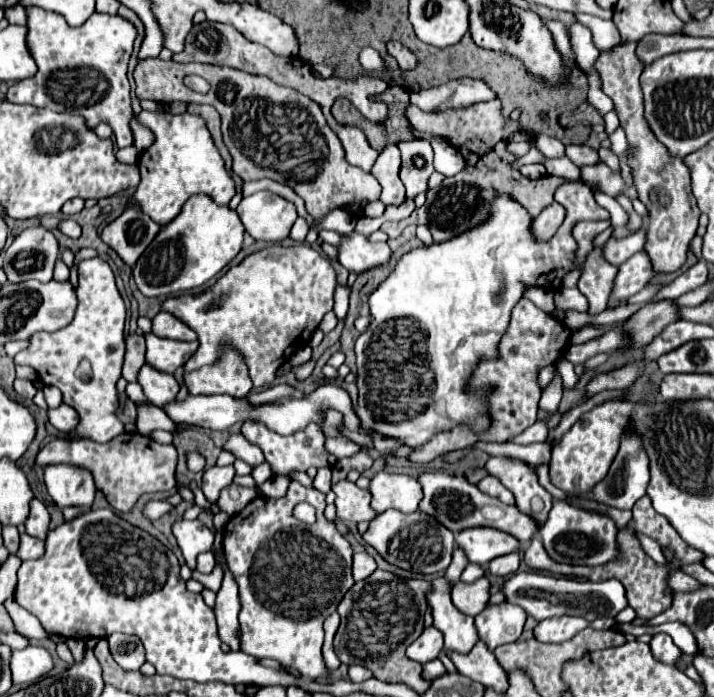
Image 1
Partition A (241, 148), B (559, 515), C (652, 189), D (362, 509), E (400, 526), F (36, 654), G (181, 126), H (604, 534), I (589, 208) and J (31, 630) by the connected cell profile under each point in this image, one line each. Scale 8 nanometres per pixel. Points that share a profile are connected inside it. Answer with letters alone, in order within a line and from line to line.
A
B H
C
D
E
F
G
I
J

